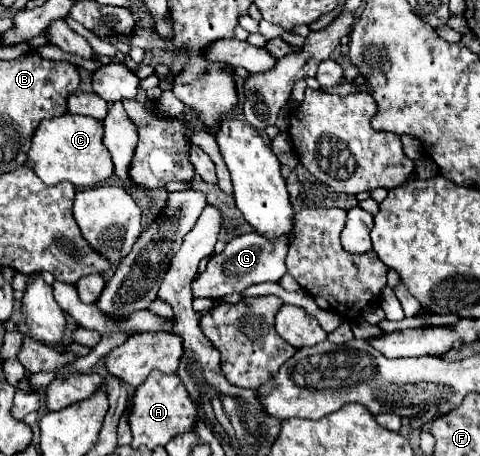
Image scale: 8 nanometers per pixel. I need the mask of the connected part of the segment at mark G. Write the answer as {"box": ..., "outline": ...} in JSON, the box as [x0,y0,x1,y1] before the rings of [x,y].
{"box":[192,233,288,297],"outline":[[[246,233],[234,237],[220,255],[212,255],[208,261],[206,271],[192,283],[194,297],[224,297],[230,293],[240,293],[250,285],[264,283],[264,281],[280,281],[286,273],[286,259],[288,253],[288,237],[280,237],[276,241],[266,239],[260,233]]]}

